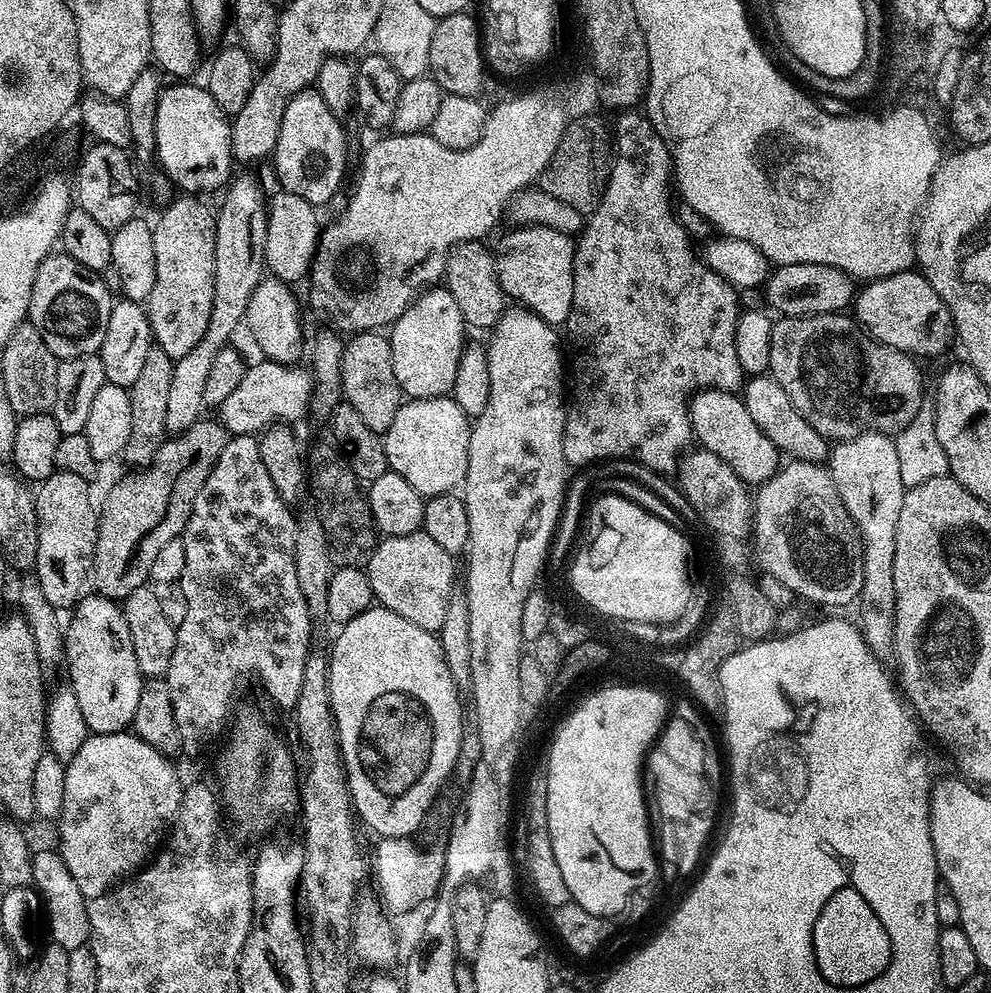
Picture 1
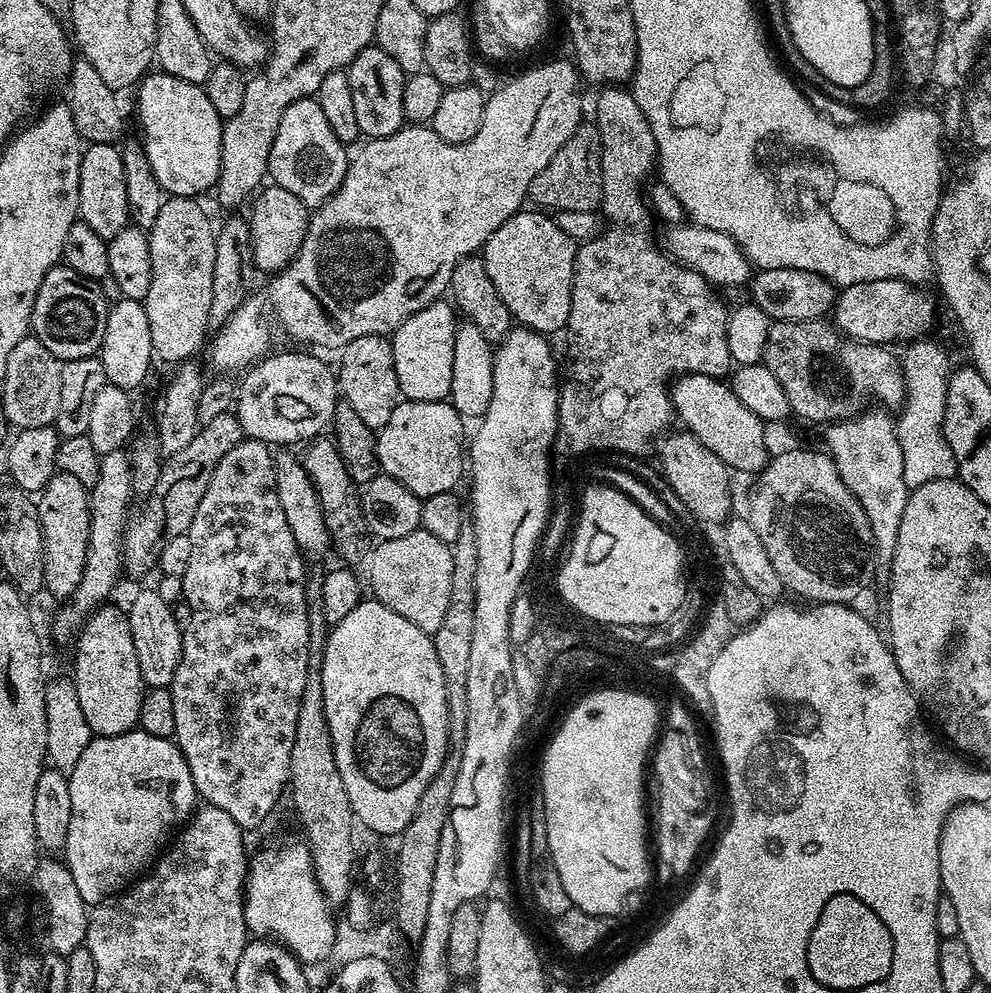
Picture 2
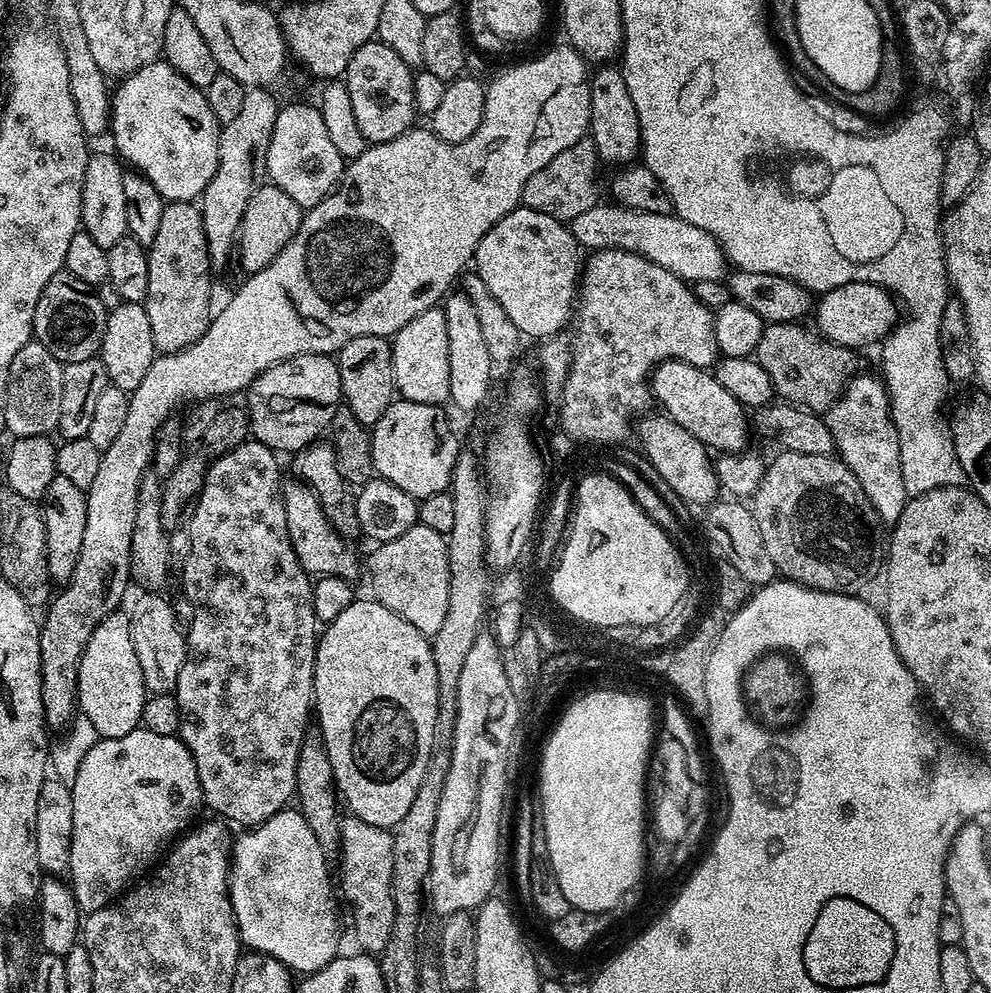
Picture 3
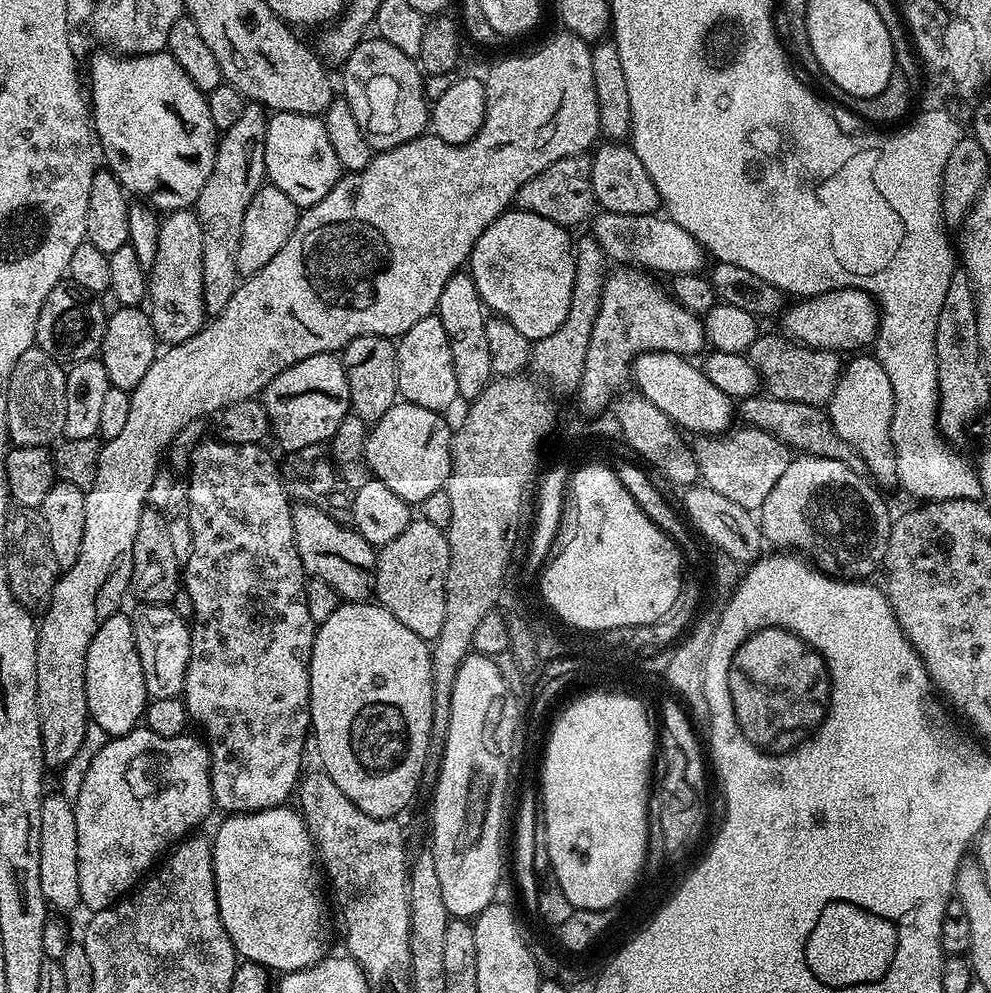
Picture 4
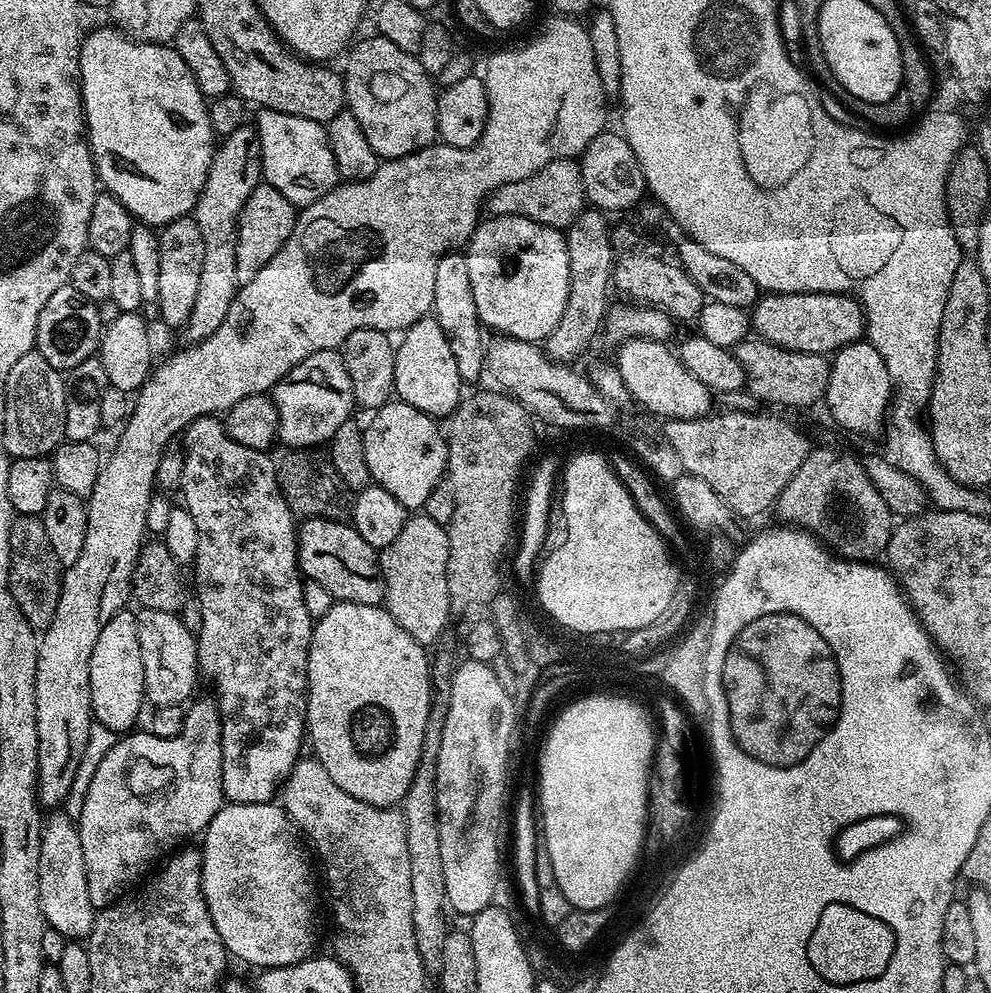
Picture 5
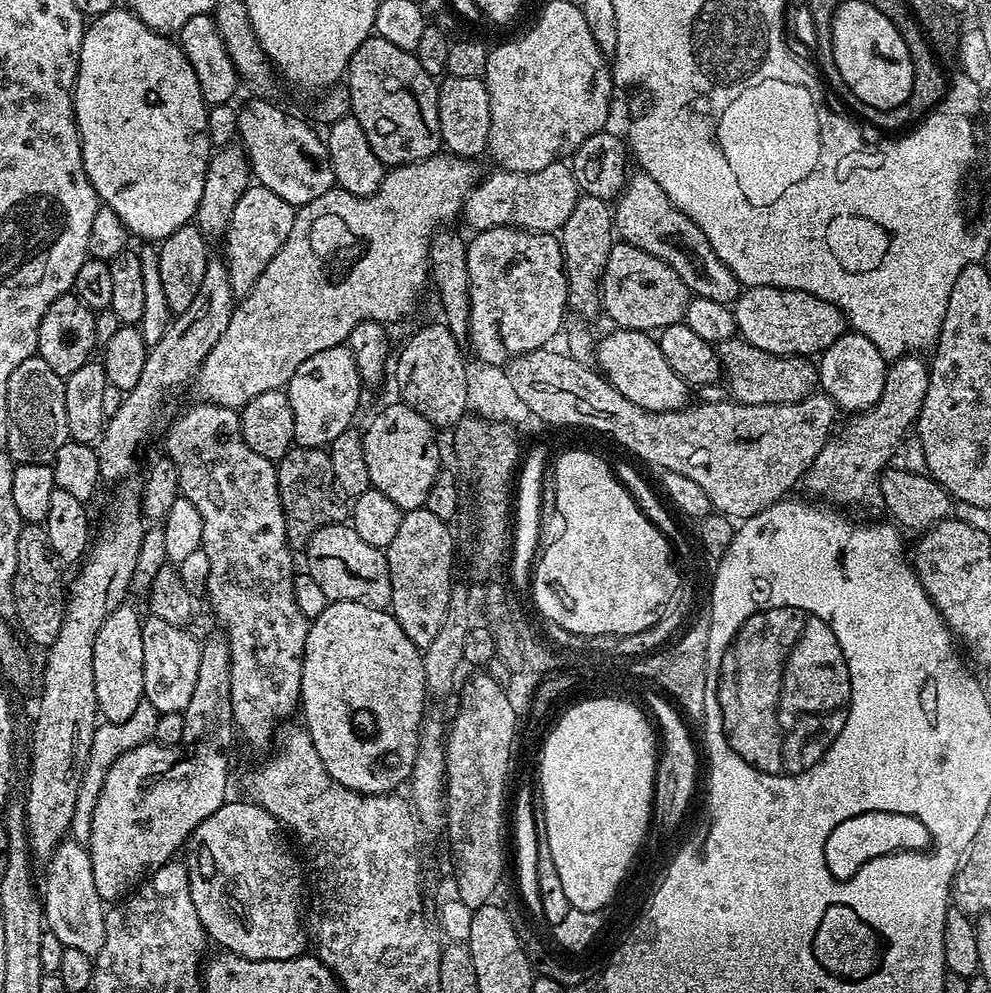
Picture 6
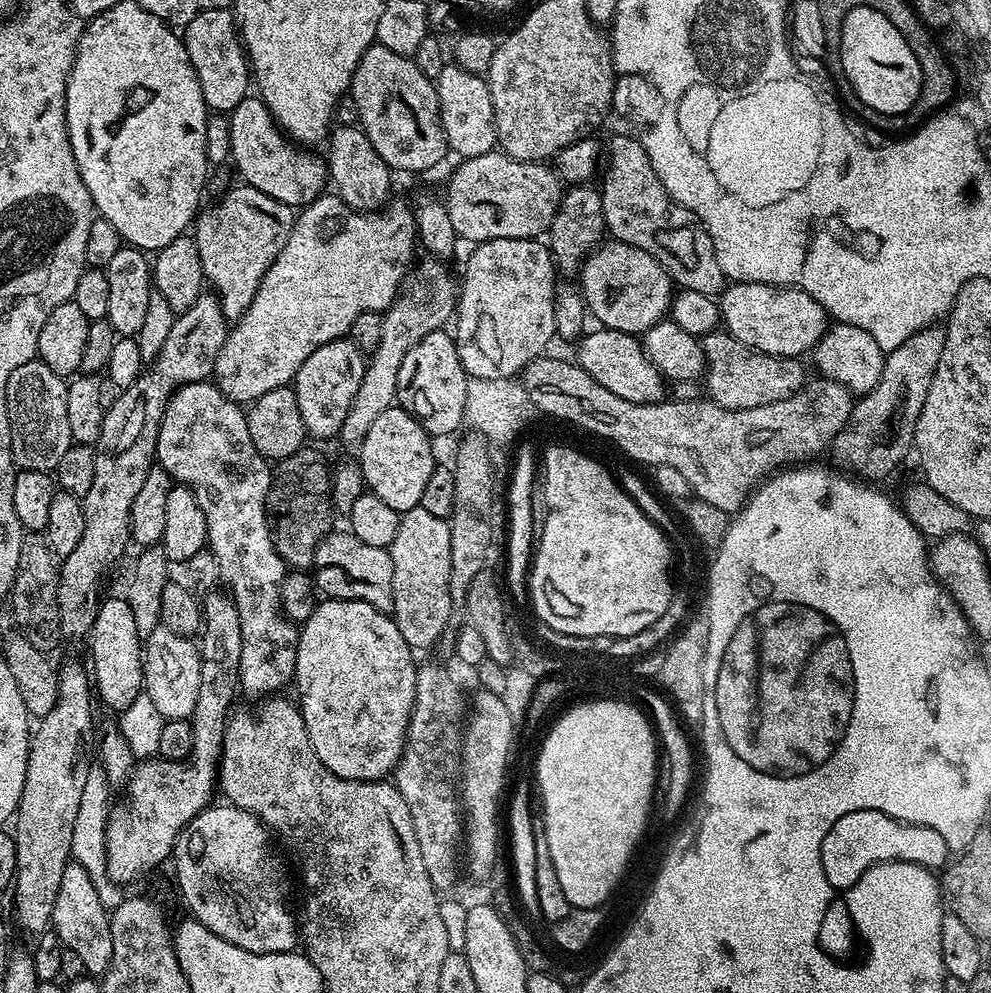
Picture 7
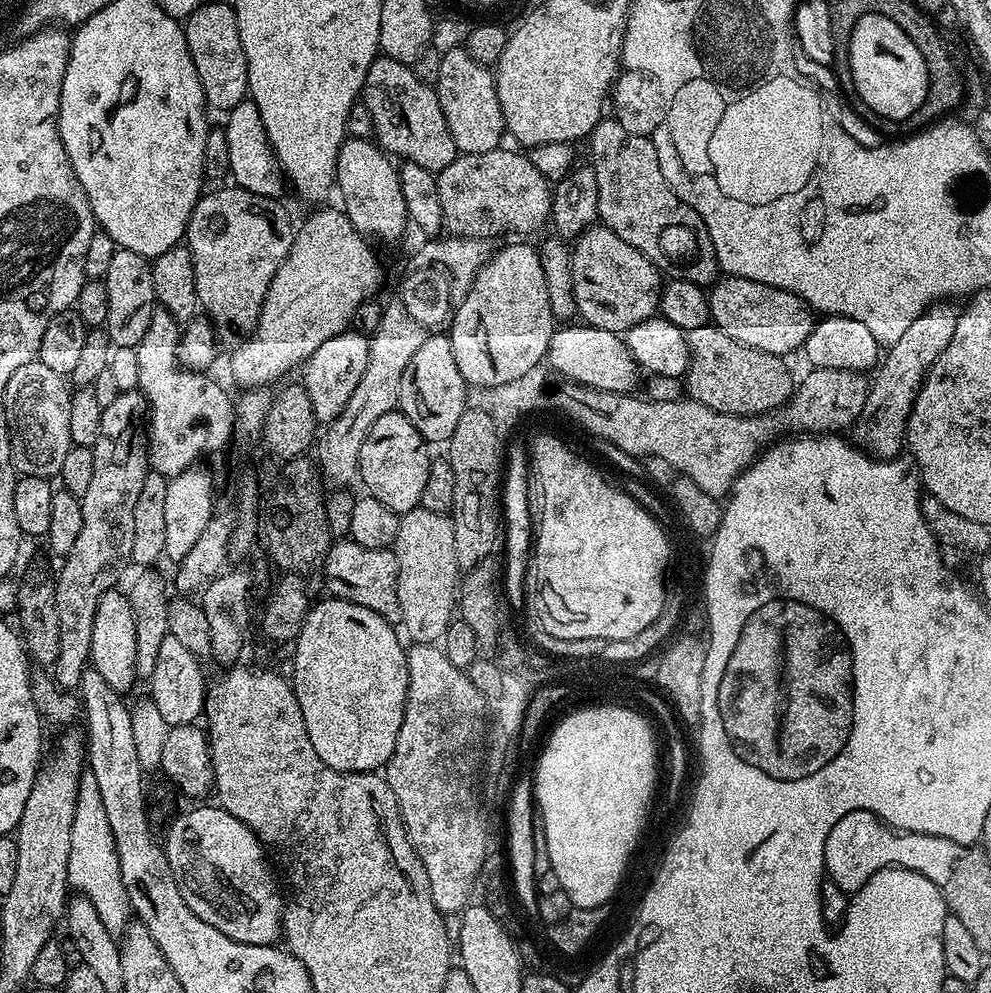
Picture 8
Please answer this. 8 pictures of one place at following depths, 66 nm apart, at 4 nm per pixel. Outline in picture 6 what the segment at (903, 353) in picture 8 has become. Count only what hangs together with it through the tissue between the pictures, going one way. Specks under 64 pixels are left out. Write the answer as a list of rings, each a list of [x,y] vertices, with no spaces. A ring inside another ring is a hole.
[[[920,354],[901,356],[888,364],[882,398],[864,412],[855,413],[841,432],[839,429],[829,436],[826,446],[822,446],[818,458],[814,458],[805,472],[802,484],[813,492],[813,497],[832,506],[845,504],[848,508],[884,508],[879,490],[881,472],[893,463],[892,455],[901,451],[902,445],[909,439],[908,432],[910,436],[920,416],[922,402],[926,398],[929,367],[929,361]]]

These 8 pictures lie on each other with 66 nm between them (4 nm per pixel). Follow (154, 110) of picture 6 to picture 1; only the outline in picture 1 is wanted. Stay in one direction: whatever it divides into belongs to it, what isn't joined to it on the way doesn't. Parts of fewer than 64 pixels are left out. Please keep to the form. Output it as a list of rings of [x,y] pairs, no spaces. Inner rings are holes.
[[[172,82],[165,87],[156,100],[156,117],[154,118],[154,134],[156,135],[155,159],[164,167],[164,172],[169,181],[176,183],[180,190],[188,194],[205,194],[215,188],[223,189],[233,175],[232,167],[232,125],[229,117],[214,102],[208,93],[207,87],[200,88],[196,82]]]

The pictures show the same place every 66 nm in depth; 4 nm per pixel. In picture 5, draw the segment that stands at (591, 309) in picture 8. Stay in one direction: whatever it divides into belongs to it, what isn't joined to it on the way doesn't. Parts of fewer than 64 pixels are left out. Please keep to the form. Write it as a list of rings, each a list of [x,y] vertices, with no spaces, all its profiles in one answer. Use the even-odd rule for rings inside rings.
[[[633,250],[617,259],[616,267],[612,269],[615,291],[617,293],[620,291],[625,301],[662,310],[667,316],[672,317],[673,321],[699,321],[700,311],[706,303],[706,298],[702,290],[698,290],[694,278],[690,278],[690,274],[686,274],[686,270],[671,259],[659,260],[656,256],[642,256],[639,252]]]

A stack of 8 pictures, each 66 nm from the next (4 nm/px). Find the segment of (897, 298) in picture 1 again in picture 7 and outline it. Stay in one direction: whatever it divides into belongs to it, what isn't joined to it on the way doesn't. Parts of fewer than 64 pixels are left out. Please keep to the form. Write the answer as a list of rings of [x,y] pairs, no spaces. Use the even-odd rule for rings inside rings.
[[[732,282],[718,297],[723,327],[746,346],[771,356],[800,358],[811,353],[830,327],[828,311],[810,294],[782,284]]]

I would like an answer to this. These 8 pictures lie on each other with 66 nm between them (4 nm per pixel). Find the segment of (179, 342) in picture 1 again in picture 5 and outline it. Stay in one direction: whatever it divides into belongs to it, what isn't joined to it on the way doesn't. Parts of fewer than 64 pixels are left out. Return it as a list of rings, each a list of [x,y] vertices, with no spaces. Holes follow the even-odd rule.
[[[187,215],[163,225],[158,235],[160,249],[158,250],[158,302],[156,305],[160,308],[159,319],[164,320],[166,327],[180,330],[190,318],[190,310],[194,310],[194,298],[198,294],[198,278],[202,278],[202,234],[198,231],[195,219]]]

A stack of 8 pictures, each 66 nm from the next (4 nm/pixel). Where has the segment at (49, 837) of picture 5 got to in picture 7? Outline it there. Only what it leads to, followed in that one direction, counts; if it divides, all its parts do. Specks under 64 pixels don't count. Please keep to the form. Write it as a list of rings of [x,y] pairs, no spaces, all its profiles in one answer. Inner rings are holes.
[[[70,862],[63,870],[62,884],[54,900],[51,927],[61,945],[81,958],[89,975],[102,976],[108,971],[113,958],[111,919],[108,909],[98,898],[97,887],[94,886],[89,872],[83,870],[78,863]]]

